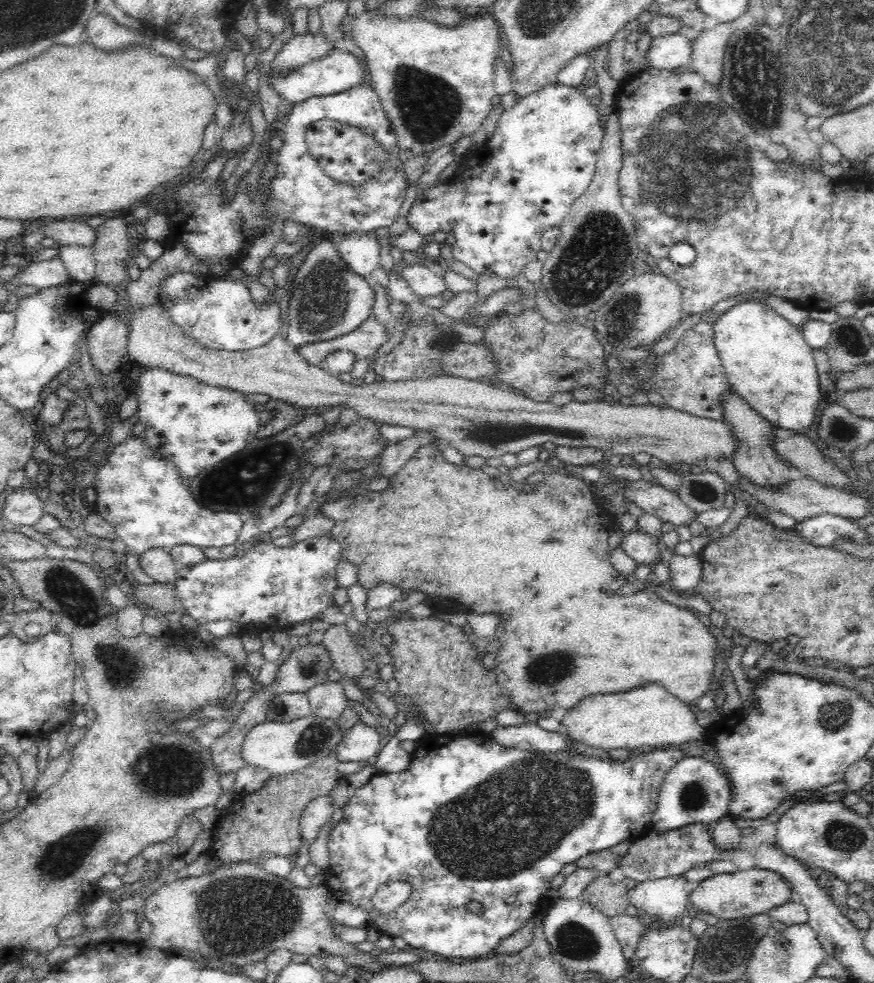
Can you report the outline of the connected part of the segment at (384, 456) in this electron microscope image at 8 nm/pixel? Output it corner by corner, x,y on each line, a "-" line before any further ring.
416,431
415,435
400,441
388,444
380,455
381,461
376,476
384,476
385,479
395,475
412,457
418,455
418,450
430,445
432,441
440,440
429,431

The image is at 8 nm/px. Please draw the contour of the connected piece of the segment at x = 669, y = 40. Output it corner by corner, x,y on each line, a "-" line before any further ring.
678,32
676,34
660,35
659,37
654,36
644,57
648,59
648,67
654,67
658,70
678,71
690,62
691,52
691,42

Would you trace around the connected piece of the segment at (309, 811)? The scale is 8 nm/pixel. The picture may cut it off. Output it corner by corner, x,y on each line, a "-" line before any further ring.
322,795
311,800
300,818
300,833
305,845
314,842
318,831
332,818
335,806
330,795

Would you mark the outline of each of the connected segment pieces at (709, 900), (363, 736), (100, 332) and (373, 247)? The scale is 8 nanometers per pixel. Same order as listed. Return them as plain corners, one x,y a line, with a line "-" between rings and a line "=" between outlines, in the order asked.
754,867
748,870
712,875
694,888
690,901
698,911
702,910
703,913
712,914
722,920
730,920
769,912
775,906
796,899
791,889
776,871
=
362,722
345,732
336,753
339,762
373,761
381,750
381,739
384,737
380,727
371,727
=
121,314
98,319
87,330
90,362
102,375
119,370
130,361
127,351
129,326
=
362,233
346,236
338,244
337,250
354,274
366,279
368,284
374,285
370,276
379,266
381,248
381,244
373,233

